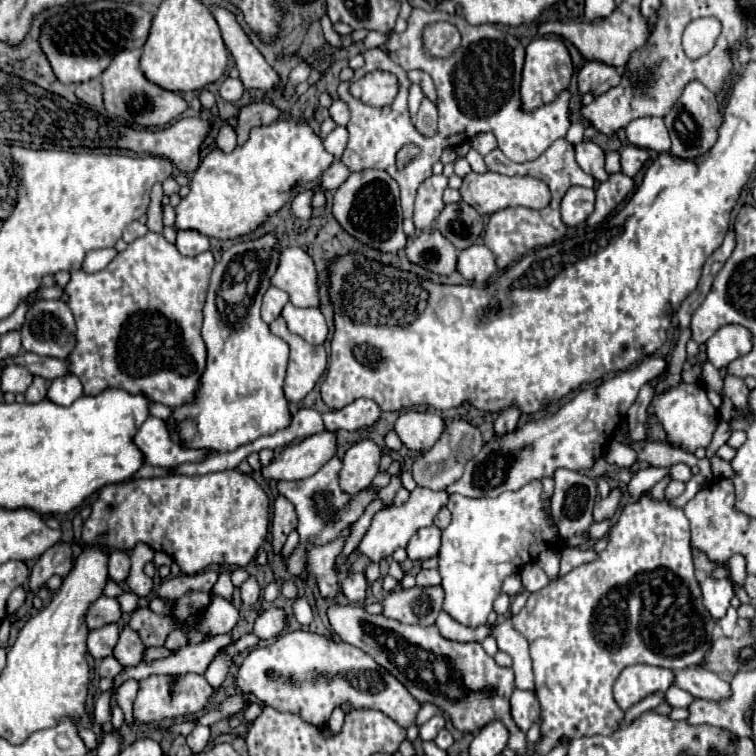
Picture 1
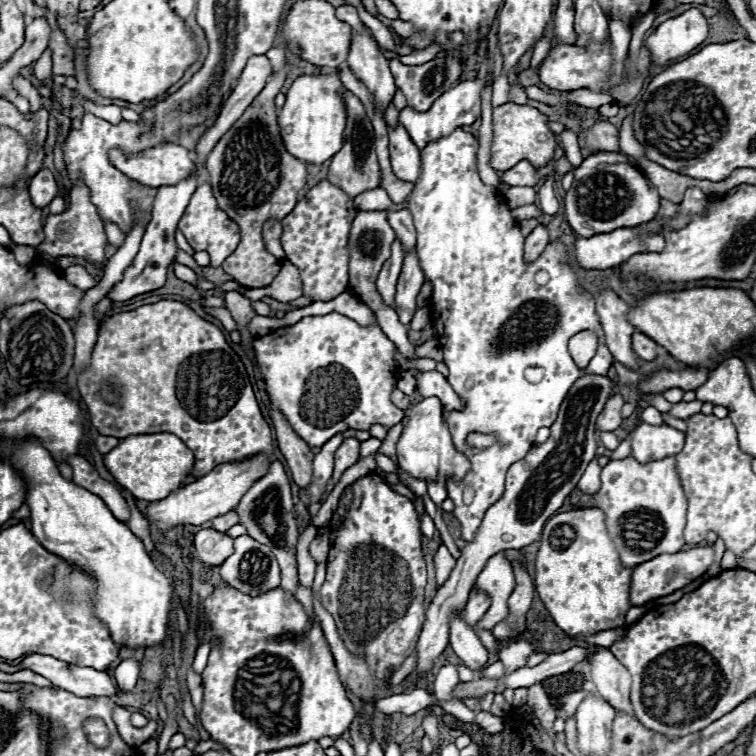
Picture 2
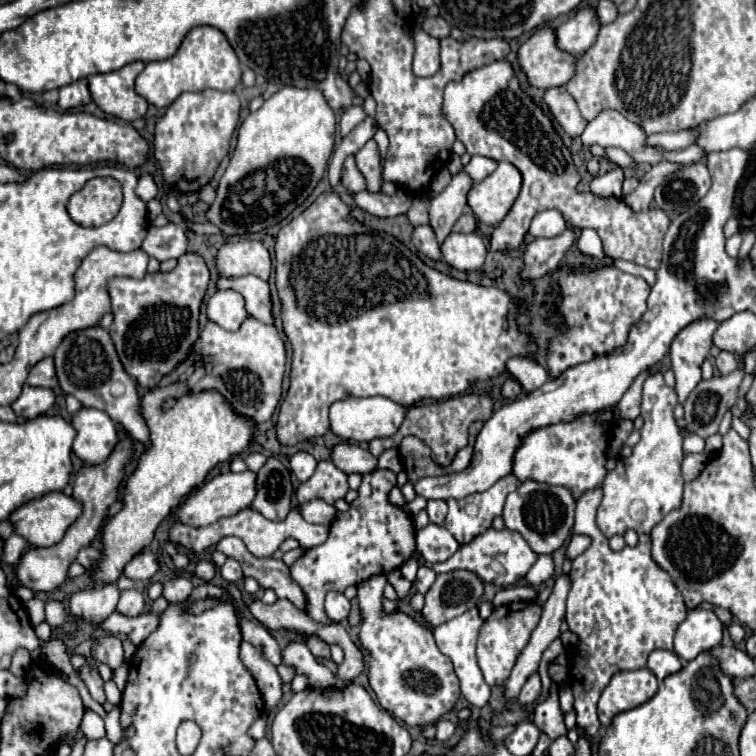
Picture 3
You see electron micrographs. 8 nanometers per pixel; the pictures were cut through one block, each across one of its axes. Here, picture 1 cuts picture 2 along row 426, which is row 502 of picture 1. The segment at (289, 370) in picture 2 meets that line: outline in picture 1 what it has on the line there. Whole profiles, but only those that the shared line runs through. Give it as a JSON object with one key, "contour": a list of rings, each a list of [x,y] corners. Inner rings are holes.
{"contour":[[[334,456],[330,458],[312,478],[304,478],[304,480],[296,480],[296,482],[278,482],[278,492],[282,496],[286,496],[294,506],[296,506],[296,512],[298,512],[298,534],[300,534],[300,544],[296,546],[296,550],[292,552],[292,556],[286,560],[286,566],[290,570],[290,574],[298,576],[298,578],[306,578],[306,560],[304,560],[304,548],[308,546],[320,546],[320,544],[328,544],[332,542],[346,526],[354,524],[364,508],[374,500],[374,498],[382,498],[386,502],[386,506],[392,506],[392,498],[396,494],[396,490],[402,486],[400,484],[400,478],[394,476],[390,480],[390,484],[380,490],[380,492],[372,492],[370,488],[350,496],[346,494],[344,490],[338,488],[338,472],[342,468],[342,462]]]}

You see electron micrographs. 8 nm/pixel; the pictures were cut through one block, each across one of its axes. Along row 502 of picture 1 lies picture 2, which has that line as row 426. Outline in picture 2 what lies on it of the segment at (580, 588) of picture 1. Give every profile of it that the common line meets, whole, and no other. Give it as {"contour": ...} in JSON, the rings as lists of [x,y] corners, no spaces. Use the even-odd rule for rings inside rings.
{"contour":[[[638,422],[630,430],[630,446],[632,446],[632,456],[638,462],[648,464],[678,454],[684,446],[684,432],[666,424],[654,426]]]}

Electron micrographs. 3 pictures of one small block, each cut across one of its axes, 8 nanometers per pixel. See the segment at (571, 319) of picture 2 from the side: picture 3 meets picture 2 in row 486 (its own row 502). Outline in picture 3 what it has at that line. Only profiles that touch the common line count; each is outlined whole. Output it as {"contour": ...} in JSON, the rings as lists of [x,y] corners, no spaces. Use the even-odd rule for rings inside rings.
{"contour":[[[510,474],[498,480],[486,492],[470,494],[462,500],[448,500],[448,514],[446,514],[446,530],[460,542],[466,544],[474,536],[482,534],[492,526],[492,520],[502,514],[504,500],[514,488],[518,488],[520,480]]]}

